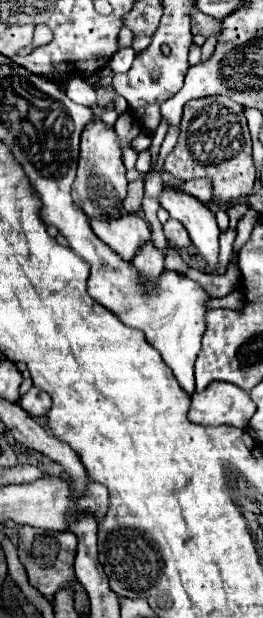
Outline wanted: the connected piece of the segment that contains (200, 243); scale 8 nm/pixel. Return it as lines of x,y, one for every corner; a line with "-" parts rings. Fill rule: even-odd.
169,188
161,190
159,204
169,212
171,218
179,220
187,228
197,252
207,260
207,266
215,268
221,234
215,214
199,200
193,200
193,196
187,192
169,192

